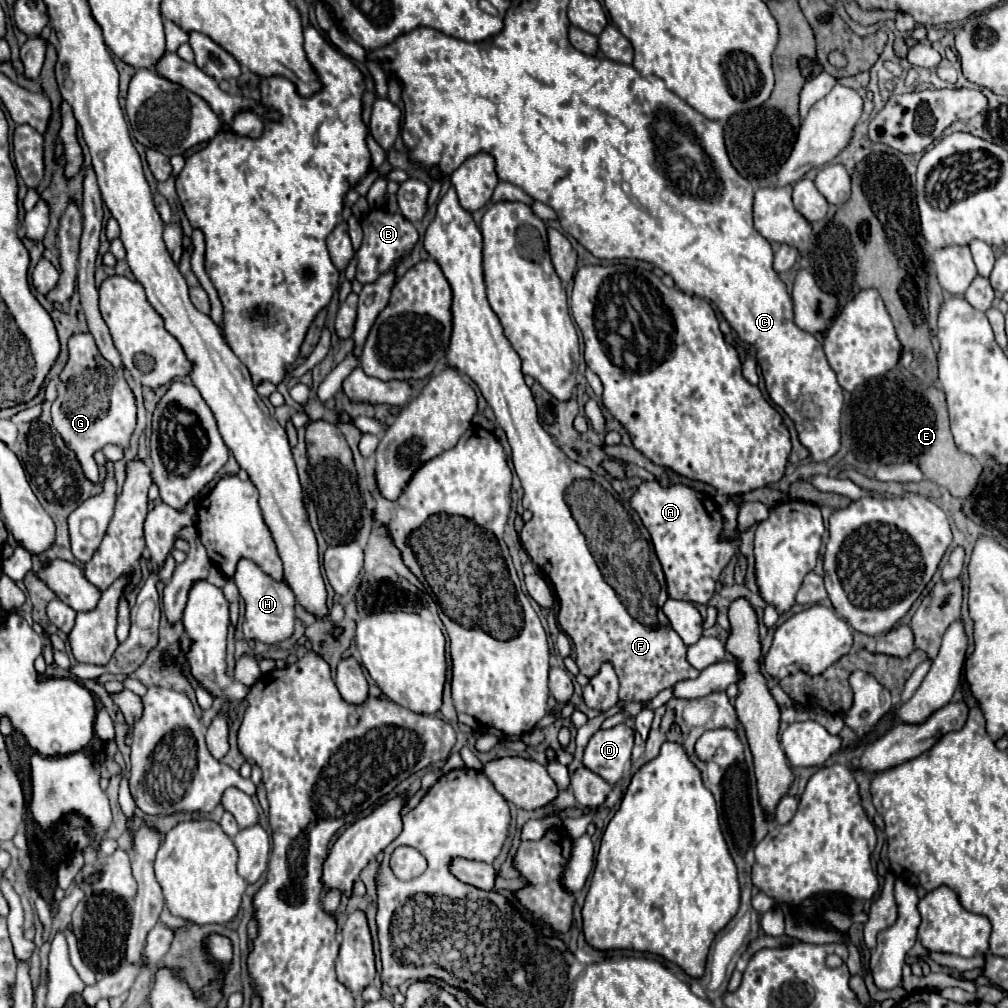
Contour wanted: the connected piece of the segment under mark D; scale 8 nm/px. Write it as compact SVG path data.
M624 724L598 730L584 748L584 766L614 786L622 778L624 766L630 762L632 746L634 730Z

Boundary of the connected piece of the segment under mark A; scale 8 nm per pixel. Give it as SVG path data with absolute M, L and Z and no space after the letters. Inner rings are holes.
M650 480L640 484L640 488L632 494L630 504L650 532L654 552L666 576L668 596L692 604L708 604L722 570L740 546L738 540L732 544L720 542L722 516L714 498L684 484L662 488L656 480Z

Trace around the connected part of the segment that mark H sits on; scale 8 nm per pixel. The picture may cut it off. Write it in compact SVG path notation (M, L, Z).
M240 560L236 576L232 578L240 590L240 596L246 602L244 614L244 638L260 640L264 644L280 644L294 634L294 594L286 582L276 582L270 576L264 576L256 564L250 560Z

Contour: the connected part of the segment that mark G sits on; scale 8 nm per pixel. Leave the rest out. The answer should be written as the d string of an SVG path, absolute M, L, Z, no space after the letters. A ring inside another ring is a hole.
M76 334L68 340L68 362L66 362L64 370L60 372L58 396L52 402L50 414L52 414L52 426L58 430L60 438L66 442L66 446L76 454L84 476L94 484L100 482L100 470L94 460L94 454L98 450L102 450L106 444L116 444L120 448L130 446L130 438L136 428L134 394L132 394L130 386L126 384L126 380L122 378L122 374L118 374L110 366L110 362L106 362L102 358L102 354L98 352L94 338L90 334ZM102 376L114 376L114 384L116 384L116 386L110 386L106 408L102 406L102 402L100 402L100 406L94 406L92 402L88 402L88 388L92 386L98 390L98 386L102 384L102 380L100 380Z

